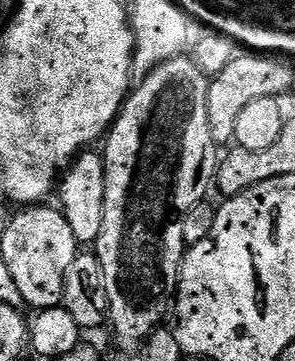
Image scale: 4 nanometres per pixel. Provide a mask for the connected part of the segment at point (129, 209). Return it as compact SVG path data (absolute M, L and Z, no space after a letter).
M182 53L175 56L158 67L143 80L140 85L125 100L125 106L122 107L120 115L107 132L107 138L104 140L105 151L103 158L105 160L105 212L103 213L103 229L99 233L95 244L95 254L98 261L103 265L103 277L107 281L107 297L109 298L109 317L108 326L113 326L113 331L125 343L144 344L145 340L162 326L165 314L170 314L171 300L174 298L177 281L181 277L181 262L185 260L187 246L184 241L183 227L187 215L200 203L206 202L205 195L214 186L217 169L219 166L218 144L213 141L213 133L209 124L209 85L211 79L203 68L199 66L193 57Z

